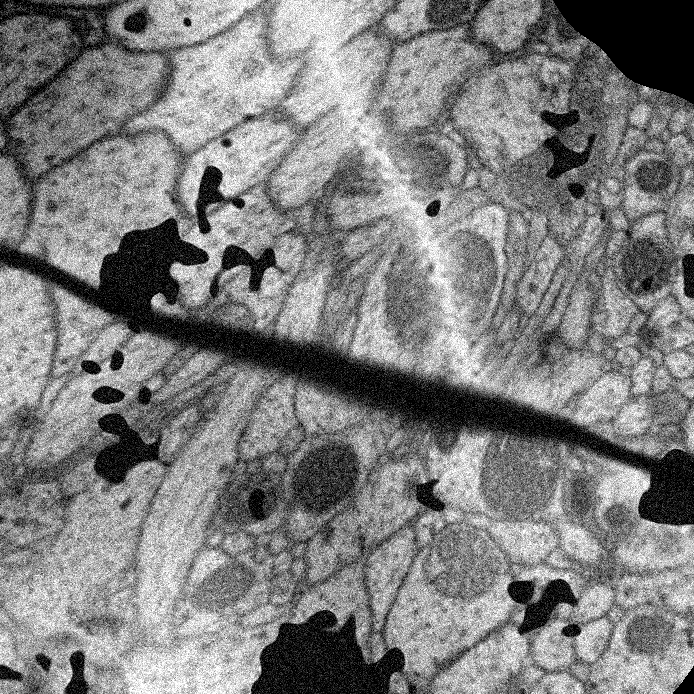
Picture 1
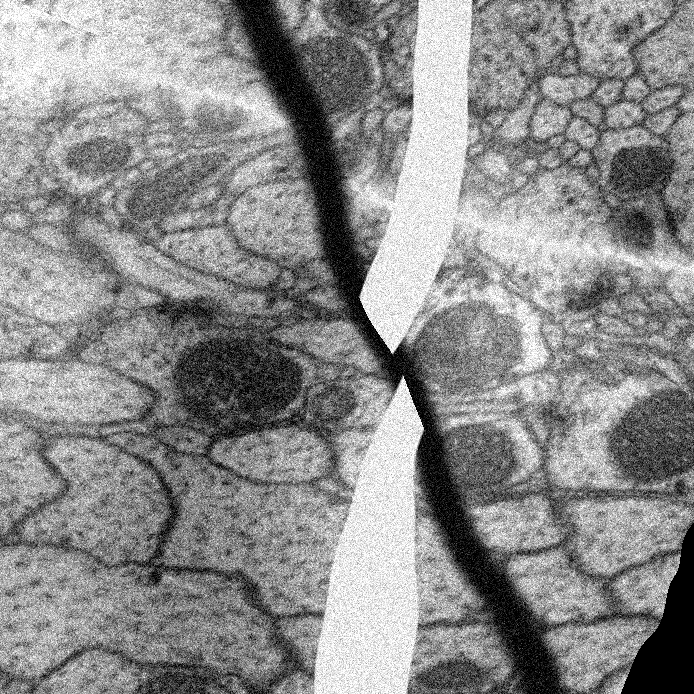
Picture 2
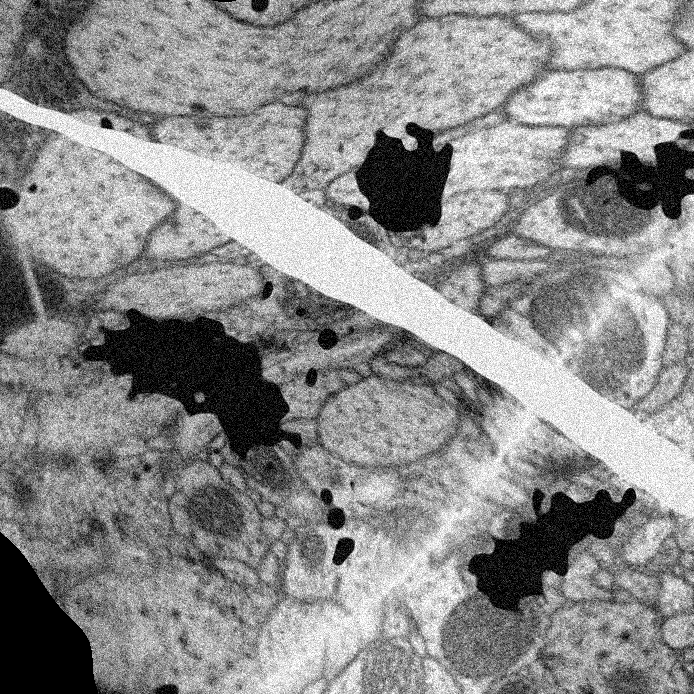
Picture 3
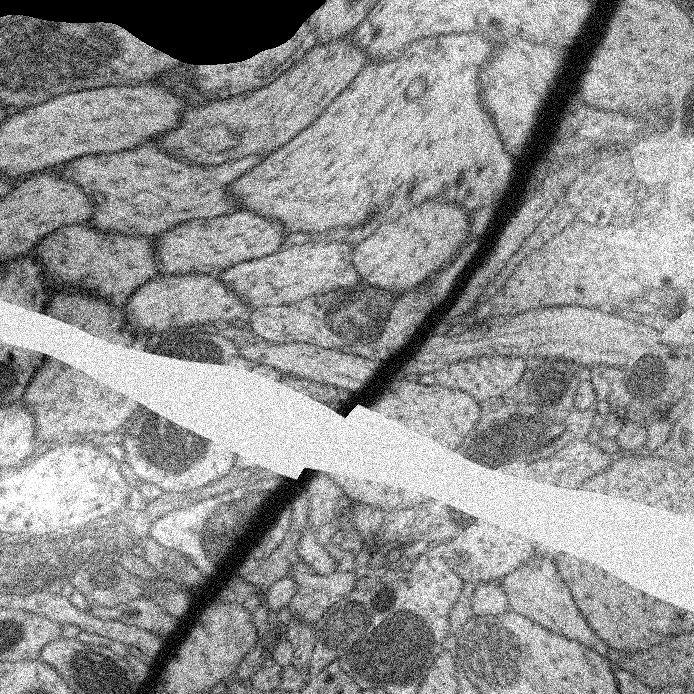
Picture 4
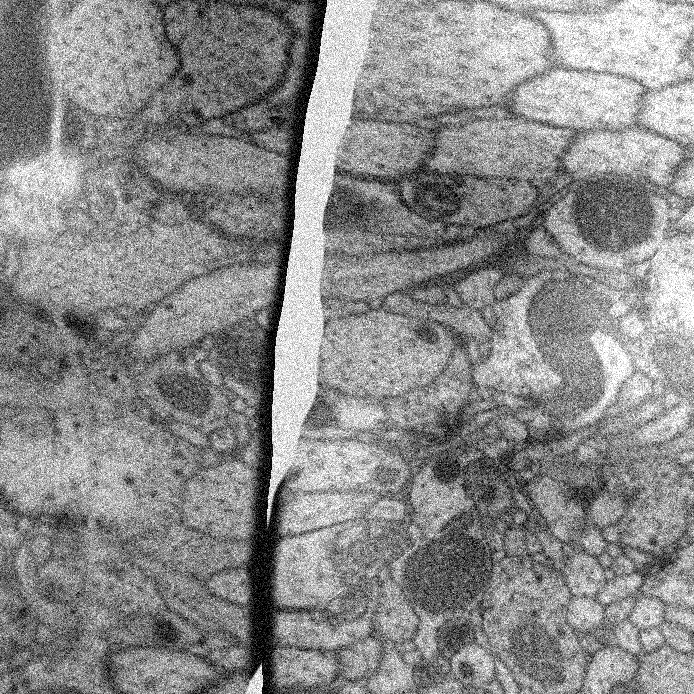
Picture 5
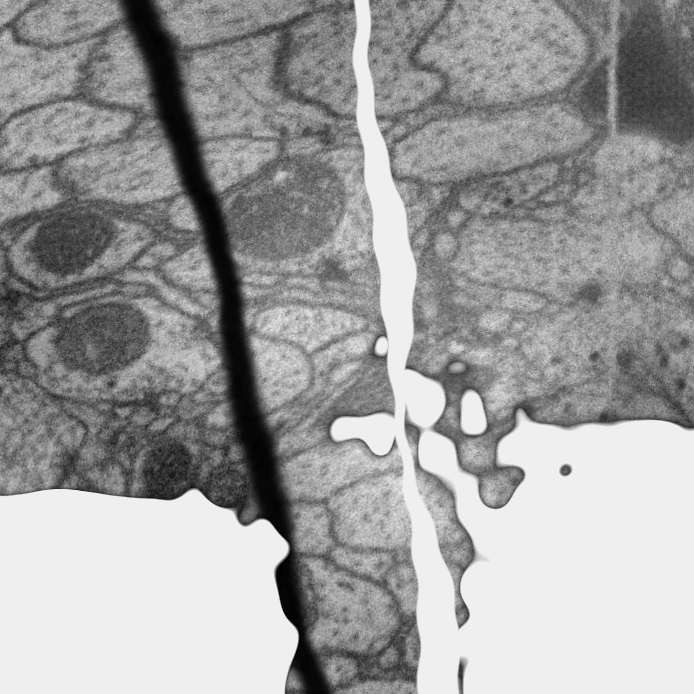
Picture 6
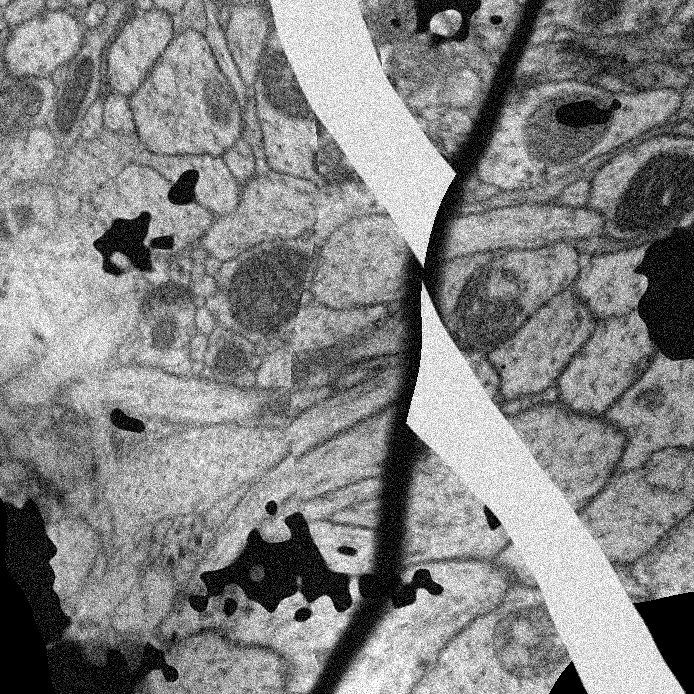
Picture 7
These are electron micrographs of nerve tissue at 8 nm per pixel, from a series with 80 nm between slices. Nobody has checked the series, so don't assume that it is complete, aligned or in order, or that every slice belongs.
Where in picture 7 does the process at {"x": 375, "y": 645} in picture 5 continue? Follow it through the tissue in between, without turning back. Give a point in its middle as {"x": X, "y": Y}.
{"x": 194, "y": 13}

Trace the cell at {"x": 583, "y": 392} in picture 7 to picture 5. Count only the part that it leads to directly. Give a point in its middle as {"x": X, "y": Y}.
{"x": 585, "y": 101}

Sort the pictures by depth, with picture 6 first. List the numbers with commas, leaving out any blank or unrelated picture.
6, 2, 3, 5, 1, 4, 7

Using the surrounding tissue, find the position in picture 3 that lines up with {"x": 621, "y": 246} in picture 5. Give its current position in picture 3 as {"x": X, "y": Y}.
{"x": 638, "y": 230}

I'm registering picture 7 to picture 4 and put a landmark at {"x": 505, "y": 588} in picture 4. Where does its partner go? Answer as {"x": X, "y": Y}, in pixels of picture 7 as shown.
{"x": 237, "y": 175}

